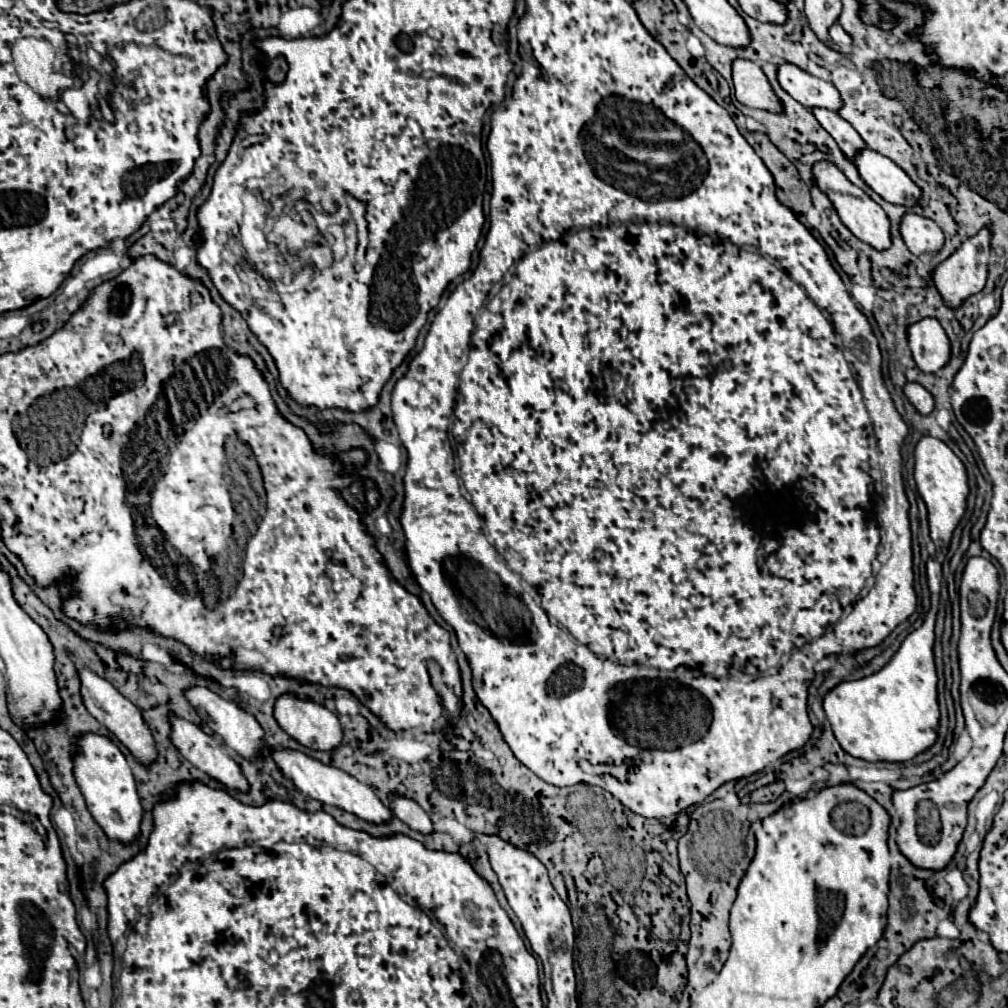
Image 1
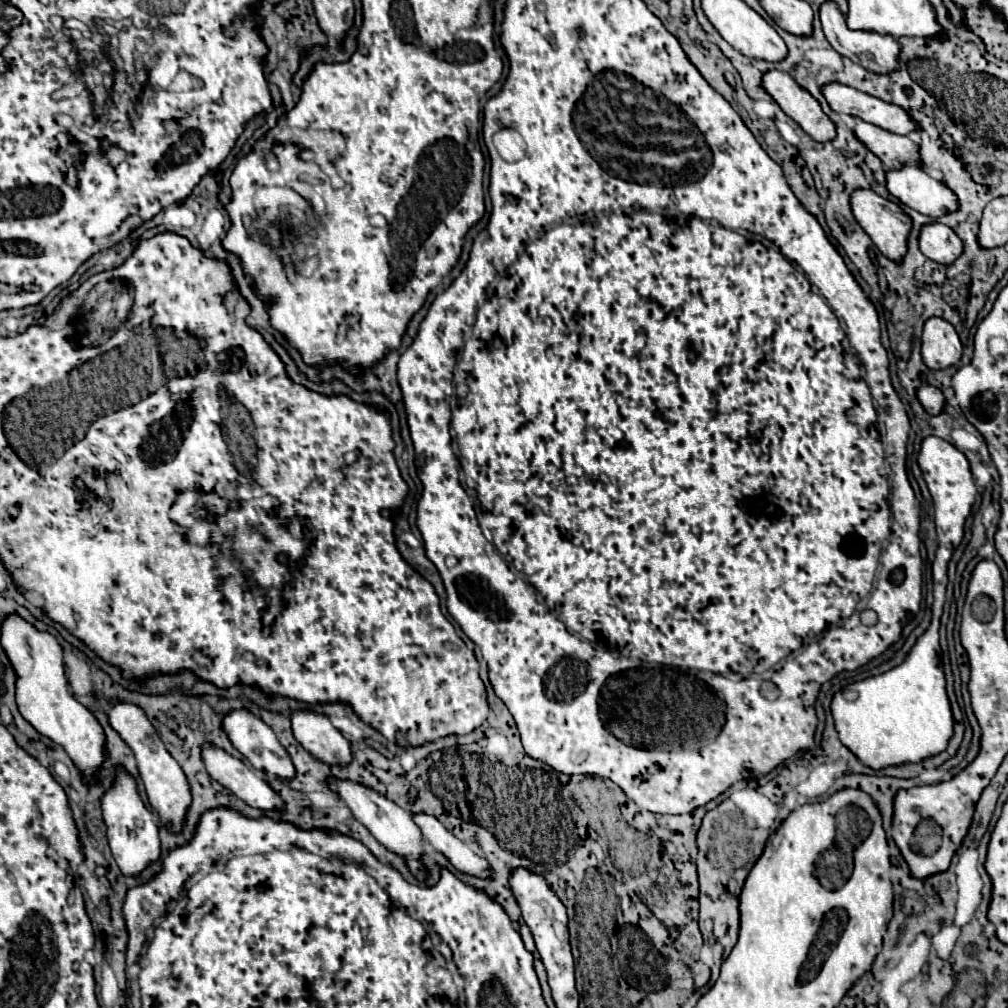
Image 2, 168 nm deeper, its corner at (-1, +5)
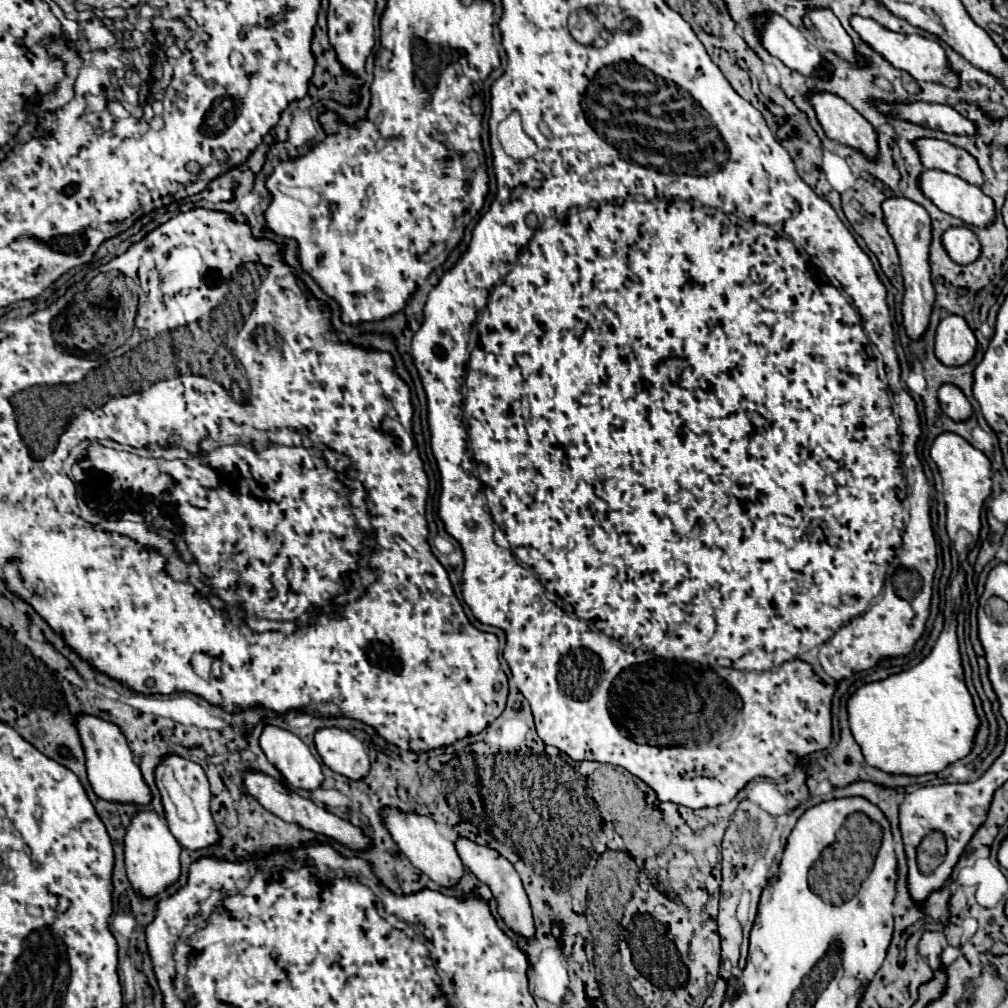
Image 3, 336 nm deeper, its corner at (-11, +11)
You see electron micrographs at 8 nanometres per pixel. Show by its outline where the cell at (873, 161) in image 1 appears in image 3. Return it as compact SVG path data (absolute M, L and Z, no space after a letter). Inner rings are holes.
M925 170L921 174L921 190L923 194L943 212L955 216L955 218L961 218L965 224L973 224L973 226L979 226L979 228L985 228L989 224L993 224L995 220L995 204L989 196L985 196L981 192L979 186L975 184L969 184L965 180L961 180L959 176L953 176L953 174L947 174L947 172L937 172L937 170Z

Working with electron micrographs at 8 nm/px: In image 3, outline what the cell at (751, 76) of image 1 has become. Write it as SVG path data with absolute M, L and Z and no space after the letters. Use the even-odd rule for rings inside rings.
M827 92L813 94L811 104L831 140L859 150L869 160L877 158L877 132L851 104Z

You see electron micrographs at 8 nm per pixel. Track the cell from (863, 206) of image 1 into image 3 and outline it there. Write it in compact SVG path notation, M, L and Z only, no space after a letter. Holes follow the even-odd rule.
M889 198L883 202L885 224L889 234L895 240L899 258L901 258L901 274L905 280L905 296L903 296L903 326L911 340L919 340L929 326L929 316L935 302L935 290L931 284L931 268L929 268L929 246L931 246L931 218L927 210L907 198Z

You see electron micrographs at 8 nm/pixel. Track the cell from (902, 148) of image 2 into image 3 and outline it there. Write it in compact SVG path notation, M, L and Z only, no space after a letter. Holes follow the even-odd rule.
M933 138L917 140L915 146L919 150L919 156L921 156L921 162L925 168L955 174L975 186L981 186L985 182L983 172L977 164L977 158L973 158L963 148L957 148L949 142L941 142L941 140L933 140Z

